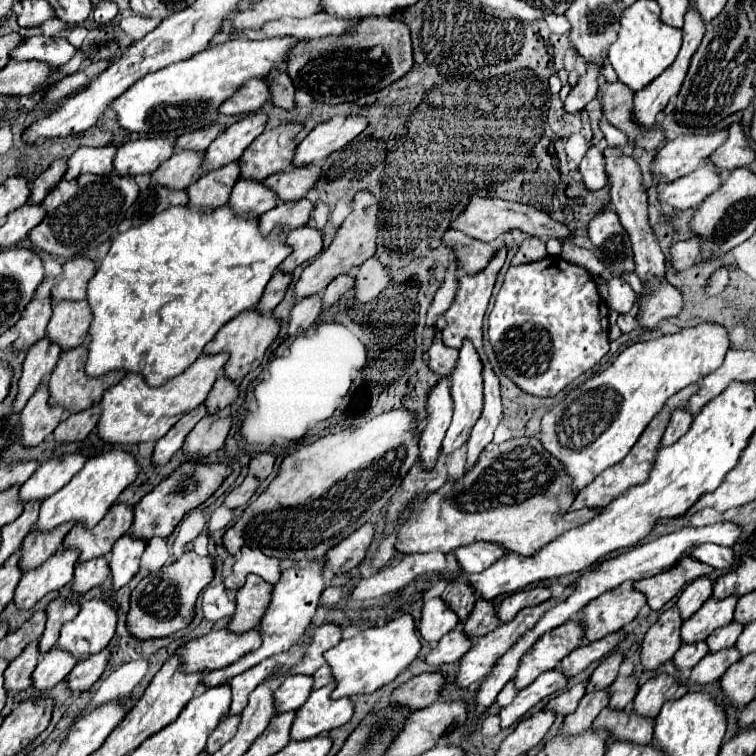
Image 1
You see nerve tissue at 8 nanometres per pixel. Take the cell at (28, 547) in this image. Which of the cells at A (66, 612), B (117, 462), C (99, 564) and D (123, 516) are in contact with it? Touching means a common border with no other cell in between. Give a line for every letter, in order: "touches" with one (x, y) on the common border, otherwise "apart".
A: apart
B: touches (55, 526)
C: apart
D: touches (67, 534)

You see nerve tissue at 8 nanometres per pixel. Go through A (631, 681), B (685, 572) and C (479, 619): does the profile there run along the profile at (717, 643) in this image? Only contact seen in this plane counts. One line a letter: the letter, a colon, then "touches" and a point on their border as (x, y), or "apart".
A: apart
B: apart
C: apart

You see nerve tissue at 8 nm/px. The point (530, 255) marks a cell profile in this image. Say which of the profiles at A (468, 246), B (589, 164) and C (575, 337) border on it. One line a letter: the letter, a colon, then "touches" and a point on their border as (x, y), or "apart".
A: apart
B: apart
C: touches (530, 262)

